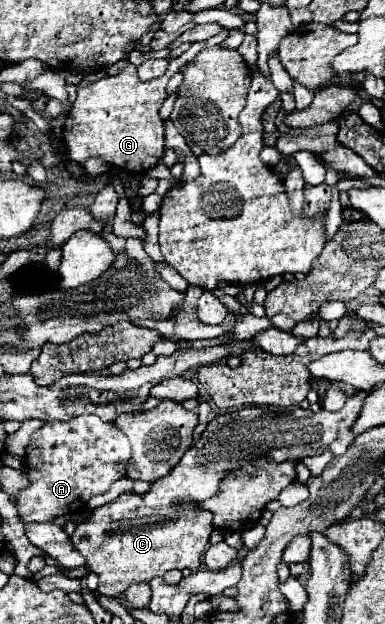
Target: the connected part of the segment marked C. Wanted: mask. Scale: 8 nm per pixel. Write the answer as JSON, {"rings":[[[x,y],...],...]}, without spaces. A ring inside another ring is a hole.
{"rings":[[[359,391],[349,397],[345,407],[337,413],[329,413],[325,409],[313,413],[301,407],[293,411],[243,407],[215,417],[199,437],[197,445],[183,455],[167,477],[155,481],[149,493],[123,493],[115,501],[93,509],[91,517],[77,525],[71,541],[87,559],[91,571],[99,575],[97,591],[105,597],[117,597],[129,585],[149,583],[153,577],[163,577],[169,569],[197,571],[201,555],[209,547],[213,515],[199,511],[195,503],[211,497],[219,489],[219,481],[229,471],[241,467],[247,459],[257,459],[261,455],[269,455],[275,461],[297,459],[297,449],[301,449],[301,425],[307,425],[303,427],[303,441],[323,441],[325,449],[329,449],[333,457],[343,455],[349,449],[351,439],[355,439],[351,425],[355,425],[355,417],[359,417],[365,395],[367,393]],[[177,499],[181,501],[179,507],[173,505]]]}

